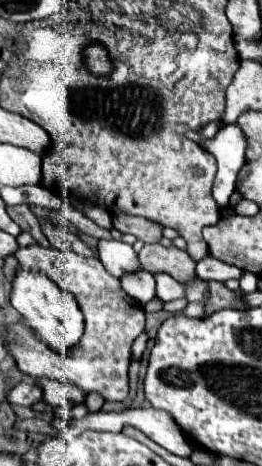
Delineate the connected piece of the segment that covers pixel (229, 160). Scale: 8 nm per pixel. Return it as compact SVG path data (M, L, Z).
M235 125L219 129L213 141L201 141L201 145L217 157L219 169L213 181L213 197L219 207L229 205L229 197L235 191L235 179L245 163L245 135Z

